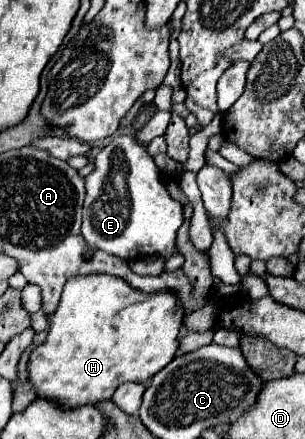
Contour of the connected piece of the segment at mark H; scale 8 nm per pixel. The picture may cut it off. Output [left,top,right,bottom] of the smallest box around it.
[28,273,184,407]

